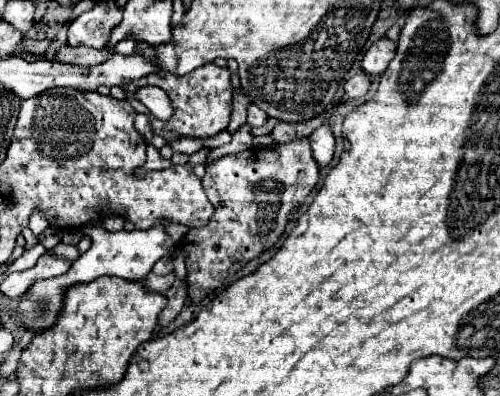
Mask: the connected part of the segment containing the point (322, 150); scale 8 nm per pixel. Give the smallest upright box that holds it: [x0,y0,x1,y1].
[310,125,336,167]

